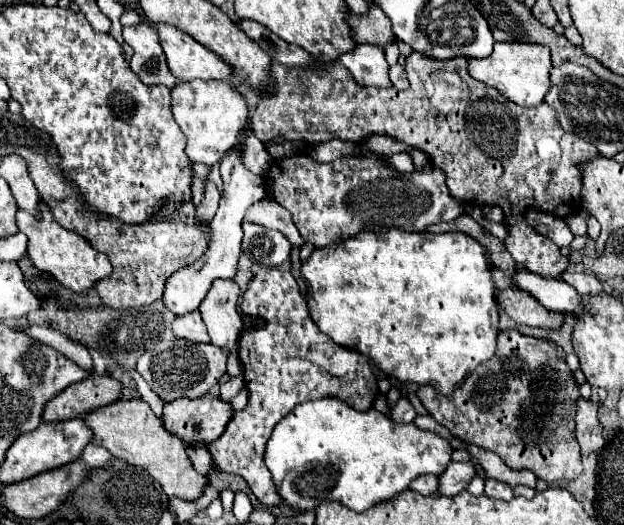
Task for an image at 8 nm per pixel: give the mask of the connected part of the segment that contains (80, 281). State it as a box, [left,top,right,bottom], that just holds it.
[17,201,111,293]

